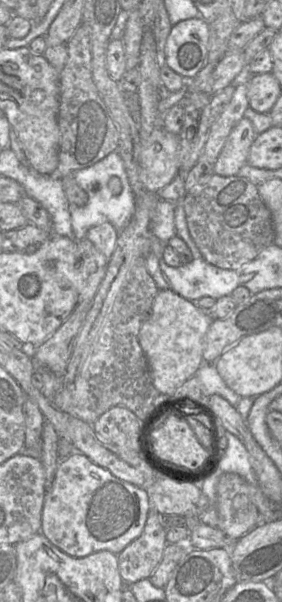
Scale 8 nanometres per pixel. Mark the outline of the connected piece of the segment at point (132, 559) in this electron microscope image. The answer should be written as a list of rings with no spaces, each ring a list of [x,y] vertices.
[[[150,508],[141,535],[117,555],[119,572],[125,584],[149,578],[160,564],[167,545],[167,529],[161,523],[162,515]]]

